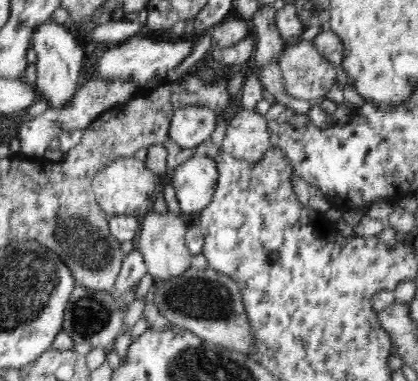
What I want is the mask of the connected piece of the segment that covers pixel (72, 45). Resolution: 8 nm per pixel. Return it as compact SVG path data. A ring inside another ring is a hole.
M48 20L33 31L32 49L37 55L37 80L34 87L39 89L42 100L47 101L47 106L64 107L77 94L78 77L83 71L81 66L83 66L83 56L85 56L82 47L79 37L66 24Z

